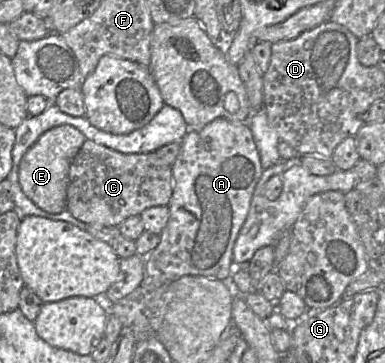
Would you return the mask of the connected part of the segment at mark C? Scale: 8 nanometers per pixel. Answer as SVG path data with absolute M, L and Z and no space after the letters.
M86 139L70 165L66 209L88 225L118 227L128 217L139 216L147 208L167 206L172 194L172 166L162 162L155 152L125 154Z

